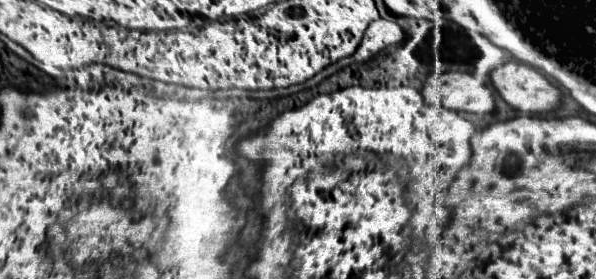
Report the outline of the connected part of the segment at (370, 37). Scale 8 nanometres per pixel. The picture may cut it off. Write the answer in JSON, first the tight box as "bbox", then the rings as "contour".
{"bbox":[351,20,405,62],"contour":[[[375,20],[369,24],[361,46],[357,48],[357,52],[351,56],[351,62],[367,62],[371,56],[375,56],[377,52],[385,50],[391,44],[397,44],[405,38],[403,28],[393,22],[393,20]]]}

